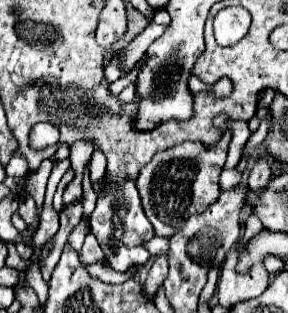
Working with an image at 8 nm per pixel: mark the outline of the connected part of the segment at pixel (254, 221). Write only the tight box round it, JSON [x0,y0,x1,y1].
[239,217,261,247]

